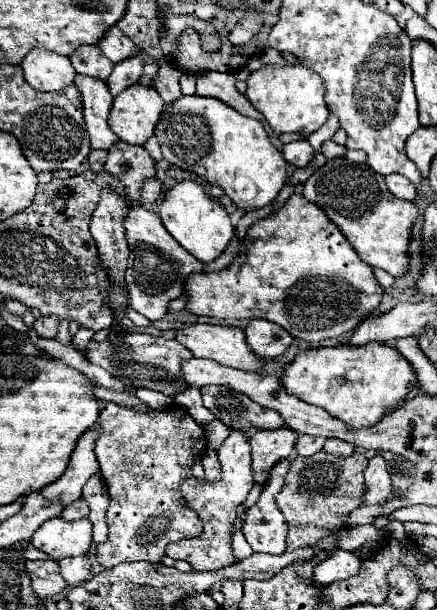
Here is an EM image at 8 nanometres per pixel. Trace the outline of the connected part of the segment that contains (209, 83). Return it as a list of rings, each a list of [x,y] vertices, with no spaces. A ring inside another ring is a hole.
[[[201,71],[197,75],[197,95],[221,99],[227,105],[233,105],[241,115],[253,117],[257,121],[265,121],[263,115],[249,103],[249,99],[237,91],[235,75],[233,73]]]

